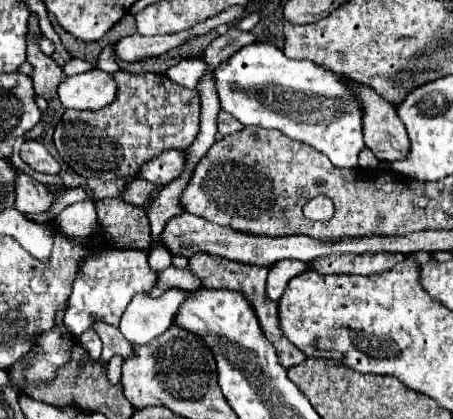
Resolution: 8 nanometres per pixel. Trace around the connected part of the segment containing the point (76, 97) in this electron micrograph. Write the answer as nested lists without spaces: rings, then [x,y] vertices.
[[[93,68],[85,74],[67,76],[59,84],[59,98],[65,108],[99,110],[109,106],[117,96],[117,82],[109,72]]]

